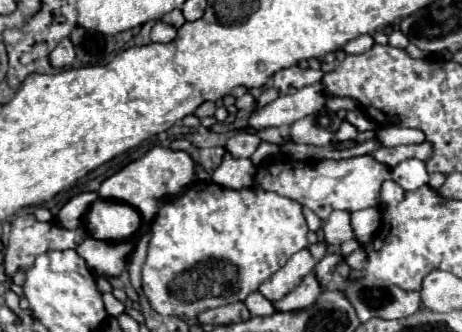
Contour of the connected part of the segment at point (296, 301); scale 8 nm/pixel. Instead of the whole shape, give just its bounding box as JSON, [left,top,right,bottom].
[272,274,322,312]

